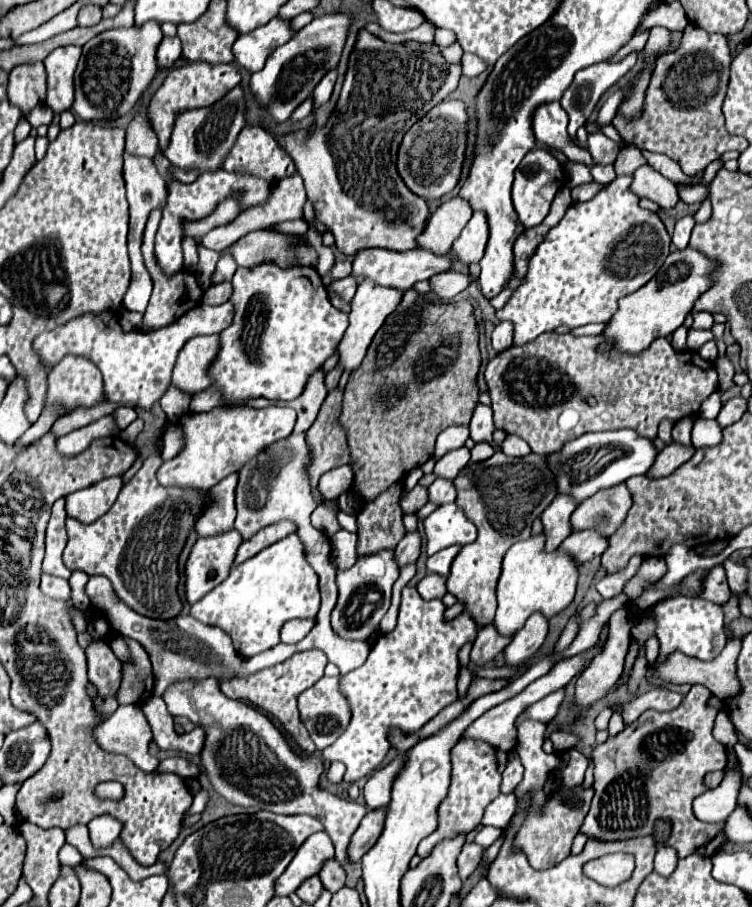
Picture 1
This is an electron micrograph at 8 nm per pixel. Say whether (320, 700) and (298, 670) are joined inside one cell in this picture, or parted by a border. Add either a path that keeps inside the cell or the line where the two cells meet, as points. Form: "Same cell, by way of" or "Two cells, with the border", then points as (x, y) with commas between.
Two cells, with the border (317, 753), (315, 743), (310, 737), (310, 732), (303, 724), (298, 703), (300, 702), (301, 694), (325, 676)

